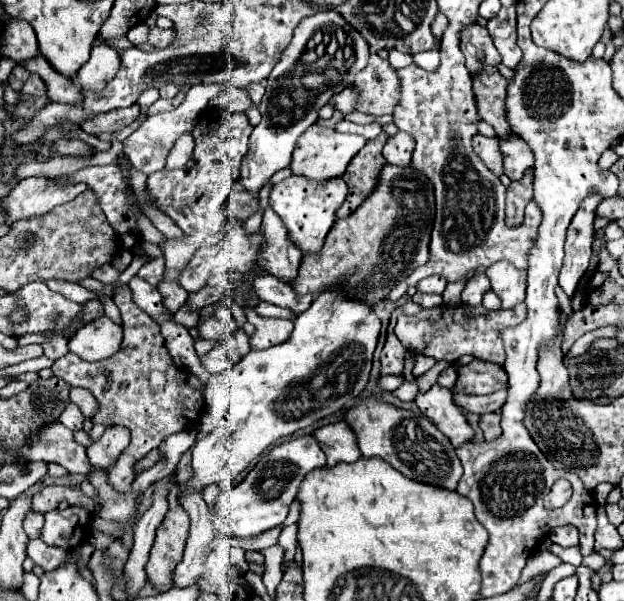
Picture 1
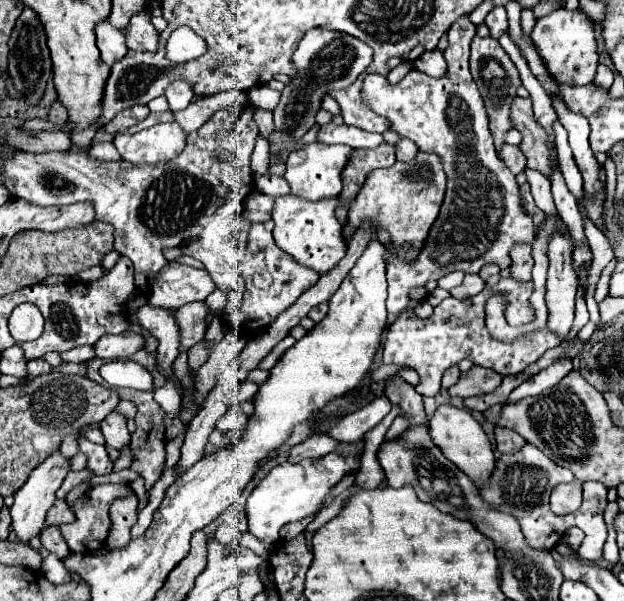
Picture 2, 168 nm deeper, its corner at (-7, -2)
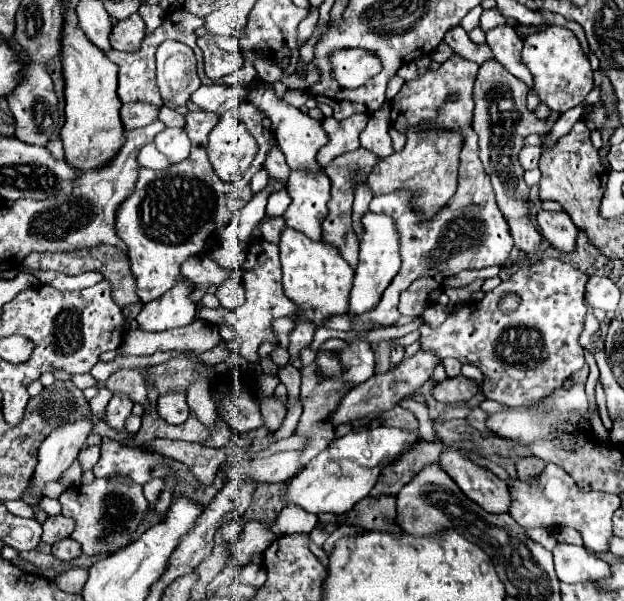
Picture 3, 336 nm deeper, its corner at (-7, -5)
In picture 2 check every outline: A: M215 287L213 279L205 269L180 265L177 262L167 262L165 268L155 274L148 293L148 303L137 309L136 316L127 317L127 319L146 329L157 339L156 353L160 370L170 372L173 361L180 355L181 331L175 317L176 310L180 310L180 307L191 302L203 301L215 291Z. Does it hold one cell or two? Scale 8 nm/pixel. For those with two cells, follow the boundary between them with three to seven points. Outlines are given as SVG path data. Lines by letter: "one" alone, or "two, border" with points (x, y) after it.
A: two, border (147, 304), (161, 306), (175, 310)

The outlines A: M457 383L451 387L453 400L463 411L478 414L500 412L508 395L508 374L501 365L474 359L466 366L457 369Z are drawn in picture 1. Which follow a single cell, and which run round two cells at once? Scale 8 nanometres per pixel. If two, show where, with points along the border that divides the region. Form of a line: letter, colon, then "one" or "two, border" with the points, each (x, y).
A: two, border (507, 388), (501, 388), (486, 394), (466, 394), (462, 392), (455, 392), (453, 394)

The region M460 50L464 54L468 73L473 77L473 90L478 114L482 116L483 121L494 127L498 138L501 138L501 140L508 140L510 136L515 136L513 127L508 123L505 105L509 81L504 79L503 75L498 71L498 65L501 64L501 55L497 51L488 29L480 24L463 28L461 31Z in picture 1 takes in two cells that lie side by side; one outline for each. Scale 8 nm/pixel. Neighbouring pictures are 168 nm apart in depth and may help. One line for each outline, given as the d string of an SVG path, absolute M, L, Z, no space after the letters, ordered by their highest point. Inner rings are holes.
M480 24L470 25L461 31L460 50L465 57L465 65L471 77L486 71L486 68L501 64L498 53L488 29Z
M496 67L486 68L486 71L473 77L478 114L482 116L483 121L494 127L501 140L515 136L513 127L508 123L505 105L508 82Z

